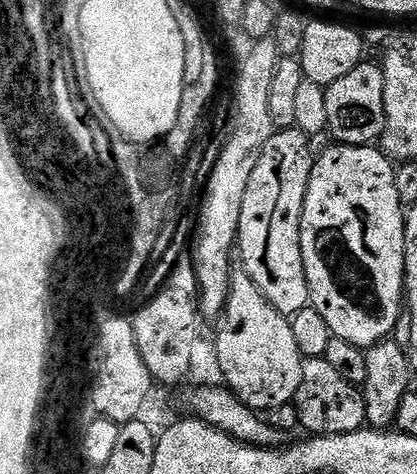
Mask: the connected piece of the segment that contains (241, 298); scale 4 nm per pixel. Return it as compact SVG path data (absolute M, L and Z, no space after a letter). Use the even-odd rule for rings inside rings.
M241 274L241 276L235 275L231 279L225 311L222 312L217 323L219 324L216 343L220 366L223 367L225 376L224 384L240 402L259 414L270 414L283 408L287 402L293 401L297 397L302 380L304 357L300 347L296 344L293 326L287 317L282 316L273 307L270 297L257 284L253 283L250 276Z

